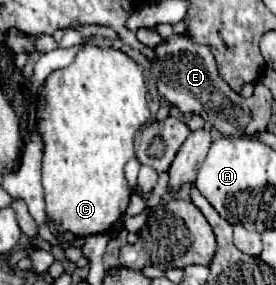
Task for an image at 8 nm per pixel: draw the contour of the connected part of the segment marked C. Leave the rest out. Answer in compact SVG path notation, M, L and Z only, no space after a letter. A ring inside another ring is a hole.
M85 45L75 55L75 61L69 67L57 69L49 75L49 79L45 81L43 99L45 107L39 113L39 129L45 143L43 191L47 219L53 221L57 233L69 231L77 237L107 233L117 227L129 207L131 189L127 185L123 167L129 159L135 157L133 137L137 129L149 119L143 67L119 49Z

